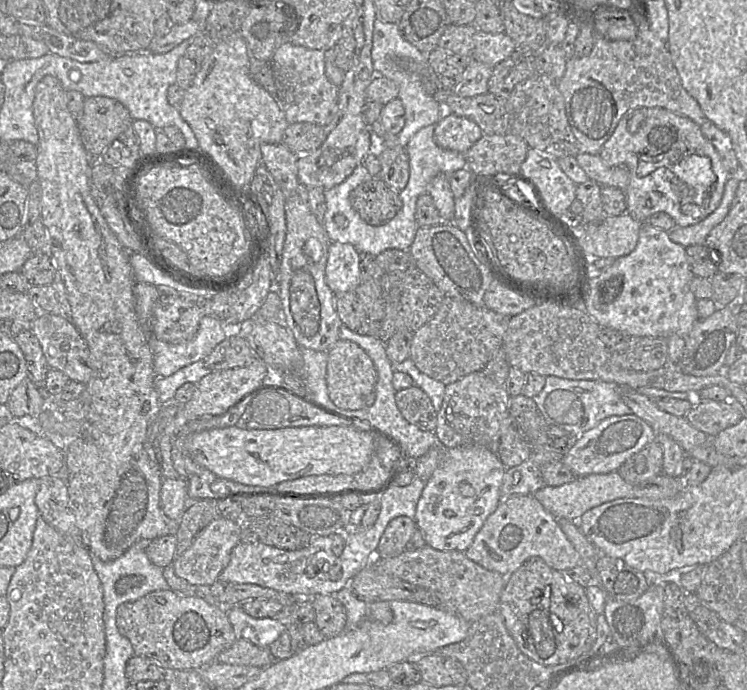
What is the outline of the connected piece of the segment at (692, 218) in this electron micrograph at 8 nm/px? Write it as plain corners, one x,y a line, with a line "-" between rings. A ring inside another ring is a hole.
661,107
629,110
602,146
599,156
608,166
626,166
629,170
630,181
624,191
626,213
640,223
647,223
650,216
659,212
668,214
676,227
701,222
720,205
725,184
730,177
721,156
704,137
700,126
683,115

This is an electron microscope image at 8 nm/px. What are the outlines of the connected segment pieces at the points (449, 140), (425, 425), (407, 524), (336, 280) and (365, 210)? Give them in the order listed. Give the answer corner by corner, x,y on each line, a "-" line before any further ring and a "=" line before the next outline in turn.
451,112
442,114
436,123
433,139
442,149
466,153
484,134
473,121
=
418,386
396,391
396,405
402,416
422,431
435,432
437,425
437,412
431,399
=
399,516
391,520
380,539
375,557
391,558
402,553
416,529
415,520
409,517
=
331,242
325,267
325,281
335,294
344,294
361,282
360,253
349,243
=
379,177
360,183
350,192
349,202
361,219
372,226
386,224
402,208
399,193

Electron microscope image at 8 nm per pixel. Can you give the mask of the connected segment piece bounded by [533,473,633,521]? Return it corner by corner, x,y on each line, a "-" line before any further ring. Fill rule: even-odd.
619,473
617,475
589,474
577,477
574,481
561,486
544,486
534,492
533,496
556,519
578,521
585,512
603,503
633,497
633,485
628,484

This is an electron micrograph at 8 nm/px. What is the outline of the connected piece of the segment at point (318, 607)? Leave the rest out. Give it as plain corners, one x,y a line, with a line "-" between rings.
316,595
311,598
315,610
315,624
325,638
344,632
346,611
344,606
333,595

